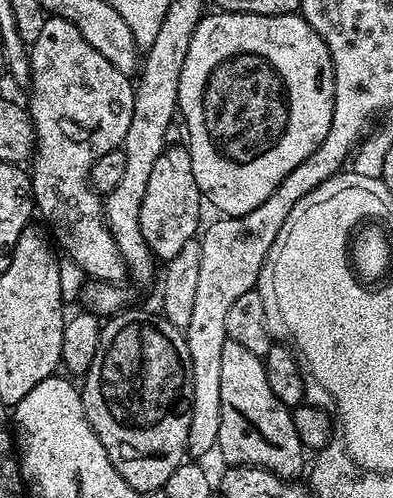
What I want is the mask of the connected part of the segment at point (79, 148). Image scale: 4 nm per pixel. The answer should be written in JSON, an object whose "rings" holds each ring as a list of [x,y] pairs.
{"rings":[[[47,16],[44,28],[41,29],[39,37],[29,46],[28,56],[30,58],[30,84],[28,92],[30,92],[30,105],[28,104],[28,112],[30,114],[30,122],[34,125],[34,139],[36,148],[32,158],[32,166],[29,170],[30,175],[30,192],[34,195],[34,203],[37,212],[42,213],[42,217],[47,221],[48,233],[56,242],[57,248],[62,249],[83,269],[87,274],[87,278],[96,281],[108,281],[111,283],[121,282],[127,276],[126,264],[120,255],[120,247],[116,247],[116,239],[112,235],[112,231],[106,222],[106,211],[104,201],[99,194],[94,192],[94,187],[90,183],[90,172],[92,167],[101,157],[108,155],[108,151],[119,148],[122,141],[128,135],[128,123],[132,123],[132,107],[134,106],[134,85],[131,78],[125,73],[116,71],[116,67],[112,67],[112,63],[108,63],[108,59],[104,59],[104,55],[100,55],[100,51],[96,51],[96,47],[92,47],[92,43],[88,43],[88,39],[84,39],[84,35],[80,35],[80,31],[76,31],[76,27],[72,27],[72,23],[68,23],[59,17]]]}

